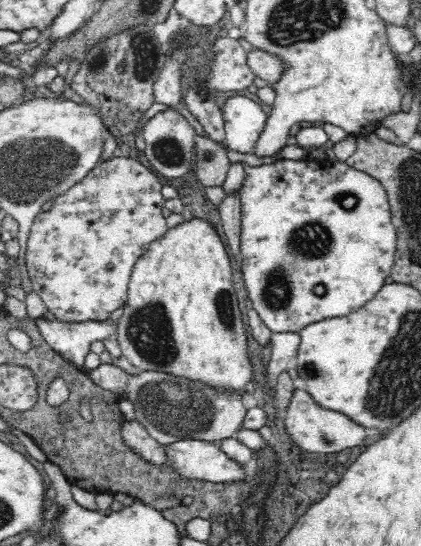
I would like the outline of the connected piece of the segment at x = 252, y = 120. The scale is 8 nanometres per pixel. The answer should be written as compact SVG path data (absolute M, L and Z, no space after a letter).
M237 94L226 97L219 110L225 129L224 141L233 150L248 153L265 128L264 109L256 101Z

